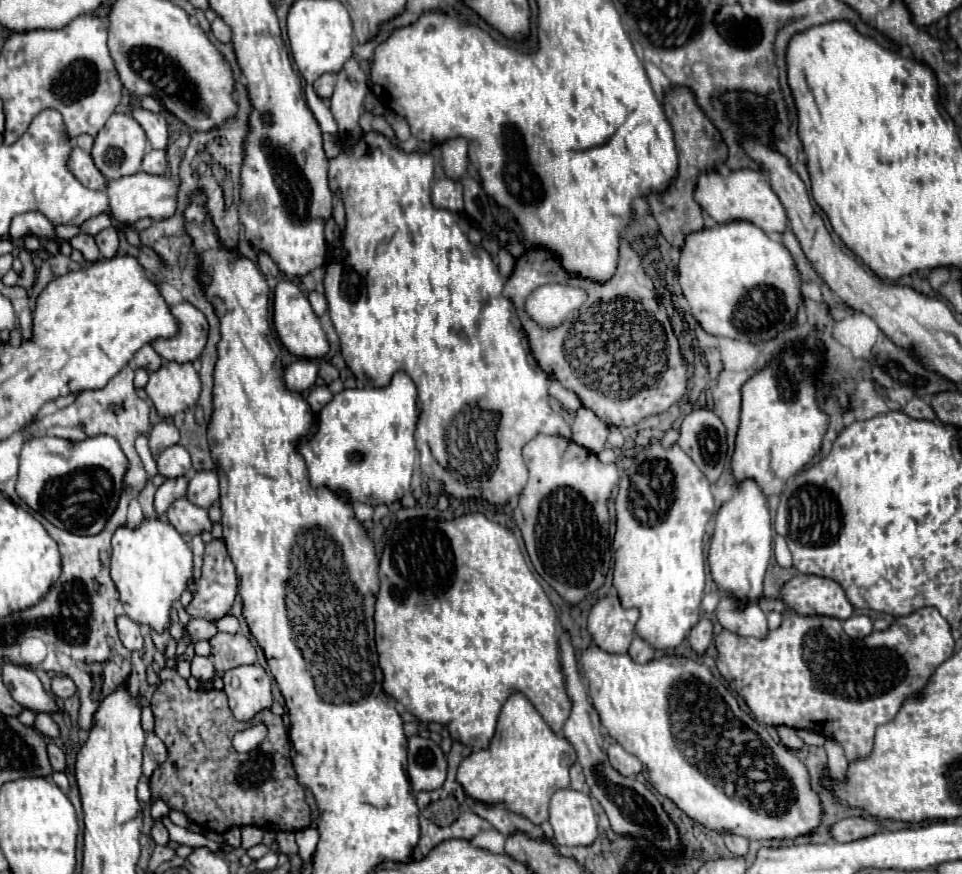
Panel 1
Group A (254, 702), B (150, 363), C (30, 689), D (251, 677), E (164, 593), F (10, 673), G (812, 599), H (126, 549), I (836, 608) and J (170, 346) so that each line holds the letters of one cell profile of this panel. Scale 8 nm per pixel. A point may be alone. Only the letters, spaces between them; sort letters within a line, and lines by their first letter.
A D
B
C F
E H
G I
J

